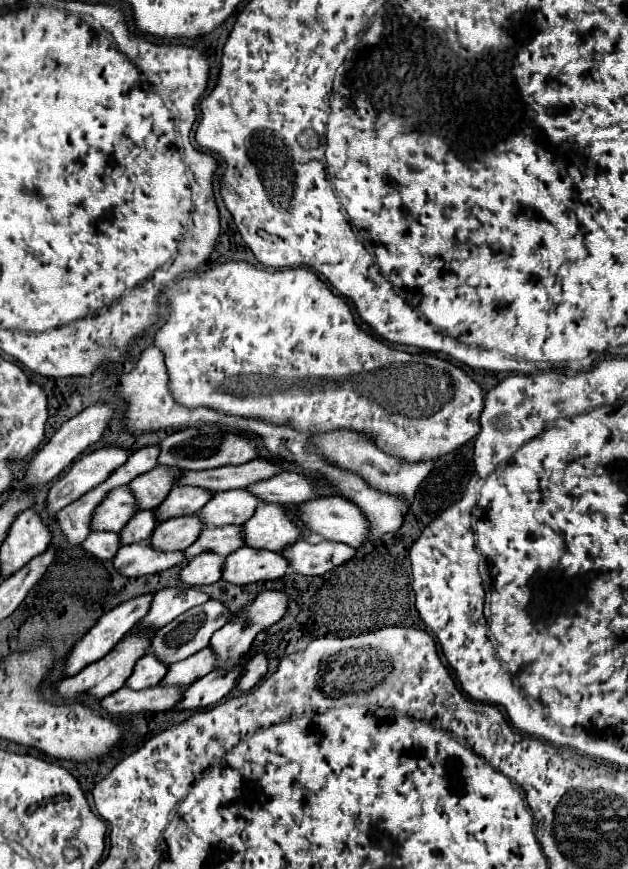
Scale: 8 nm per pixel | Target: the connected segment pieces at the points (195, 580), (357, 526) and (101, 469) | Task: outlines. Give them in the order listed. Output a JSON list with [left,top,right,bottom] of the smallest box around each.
[[180,552,226,586],[298,496,372,548],[46,446,132,514]]

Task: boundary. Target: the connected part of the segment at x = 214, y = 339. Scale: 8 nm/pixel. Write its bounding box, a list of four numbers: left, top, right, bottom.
[154,262,484,462]

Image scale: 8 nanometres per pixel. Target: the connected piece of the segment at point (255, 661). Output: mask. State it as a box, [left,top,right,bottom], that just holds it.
[238,654,268,690]

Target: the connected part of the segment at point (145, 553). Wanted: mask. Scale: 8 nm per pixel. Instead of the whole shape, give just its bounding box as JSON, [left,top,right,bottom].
[114,542,186,576]

